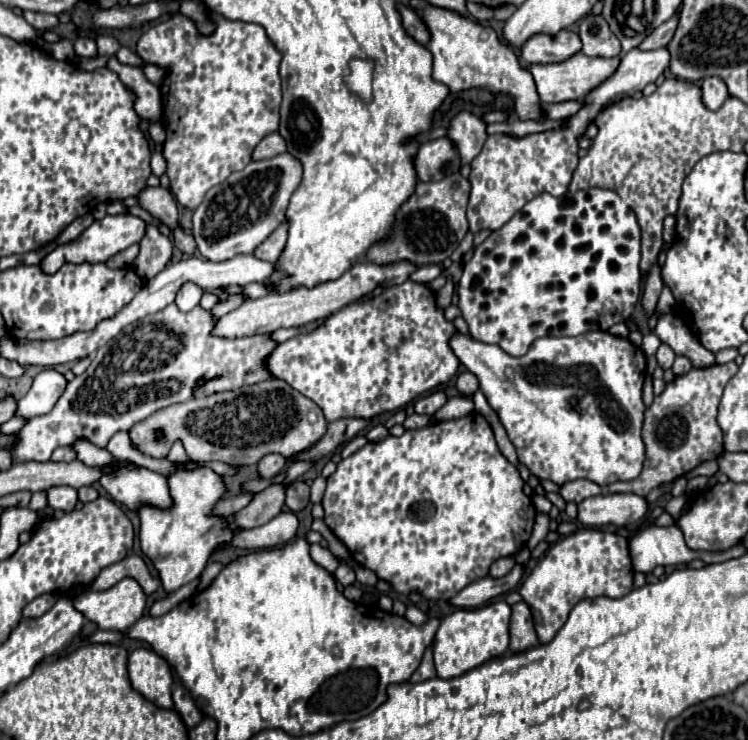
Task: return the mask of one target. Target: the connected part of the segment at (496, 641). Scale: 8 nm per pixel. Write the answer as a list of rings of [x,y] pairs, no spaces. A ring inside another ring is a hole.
[[[495,601],[477,609],[459,609],[447,615],[433,639],[433,657],[437,675],[441,679],[459,677],[469,669],[483,665],[489,659],[495,659],[509,649],[509,619],[511,607],[505,601]]]

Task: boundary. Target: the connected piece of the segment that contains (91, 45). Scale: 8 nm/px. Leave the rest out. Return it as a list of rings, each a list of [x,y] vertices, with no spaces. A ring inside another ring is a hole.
[[[81,37],[75,41],[75,53],[79,57],[95,57],[97,55],[97,45],[93,39],[87,39],[87,37]]]

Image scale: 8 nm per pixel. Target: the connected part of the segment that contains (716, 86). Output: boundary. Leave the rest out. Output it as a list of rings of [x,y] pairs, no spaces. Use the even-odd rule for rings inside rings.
[[[705,77],[701,81],[701,89],[703,89],[703,101],[709,109],[719,109],[723,105],[723,101],[729,97],[727,85],[723,83],[723,79],[719,77]]]

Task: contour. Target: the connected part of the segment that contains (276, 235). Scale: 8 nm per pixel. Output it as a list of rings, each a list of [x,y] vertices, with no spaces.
[[[281,223],[257,249],[255,249],[255,257],[263,259],[263,261],[277,261],[279,253],[283,251],[283,245],[287,241],[287,223]]]

